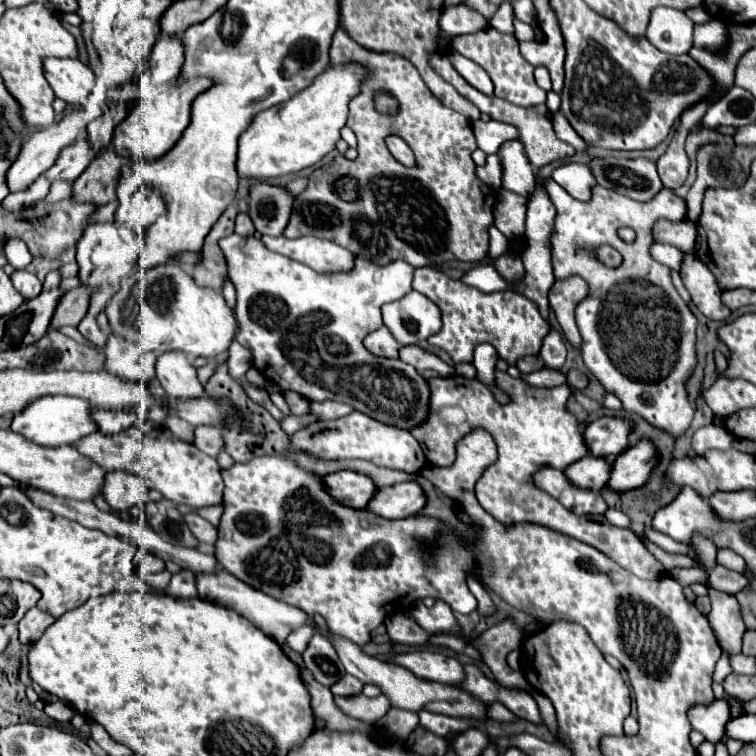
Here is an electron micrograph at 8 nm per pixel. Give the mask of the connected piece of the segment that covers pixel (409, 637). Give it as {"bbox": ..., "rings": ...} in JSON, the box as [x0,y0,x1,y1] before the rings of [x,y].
{"bbox":[384,615,430,645],"rings":[[[392,615],[384,621],[384,625],[392,643],[424,645],[430,639],[428,631],[424,631],[420,625],[416,625],[414,619],[404,617],[404,615]]]}

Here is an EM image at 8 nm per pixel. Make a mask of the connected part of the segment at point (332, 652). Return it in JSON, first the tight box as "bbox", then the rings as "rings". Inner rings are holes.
{"bbox":[302,635,344,687],"rings":[[[314,635],[302,653],[304,665],[312,671],[314,679],[326,687],[332,687],[340,677],[344,677],[344,665],[340,663],[334,645],[324,635]]]}

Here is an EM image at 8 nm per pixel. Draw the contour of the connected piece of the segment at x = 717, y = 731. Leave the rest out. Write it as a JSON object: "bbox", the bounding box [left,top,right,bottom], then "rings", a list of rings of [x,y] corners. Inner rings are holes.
{"bbox":[688,699,730,743],"rings":[[[720,699],[710,705],[692,707],[692,711],[688,711],[688,717],[696,731],[700,731],[710,743],[718,743],[724,737],[730,711],[728,711],[728,703]]]}

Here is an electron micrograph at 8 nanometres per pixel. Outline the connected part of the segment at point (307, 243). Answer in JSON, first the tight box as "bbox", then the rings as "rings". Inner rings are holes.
{"bbox":[262,237,354,273],"rings":[[[262,237],[262,243],[280,255],[286,255],[294,261],[300,261],[308,265],[310,269],[318,273],[326,271],[348,271],[352,269],[354,255],[350,255],[348,249],[320,237],[298,237],[298,239],[286,239],[282,237]]]}

